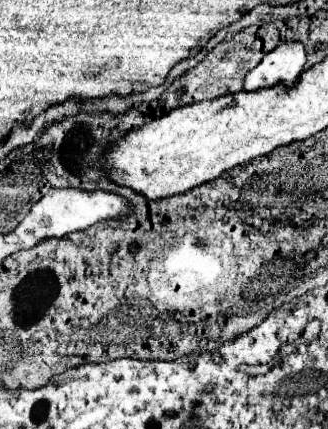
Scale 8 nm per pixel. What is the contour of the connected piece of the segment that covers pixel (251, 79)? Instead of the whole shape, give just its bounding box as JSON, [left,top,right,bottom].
[243,42,305,92]

